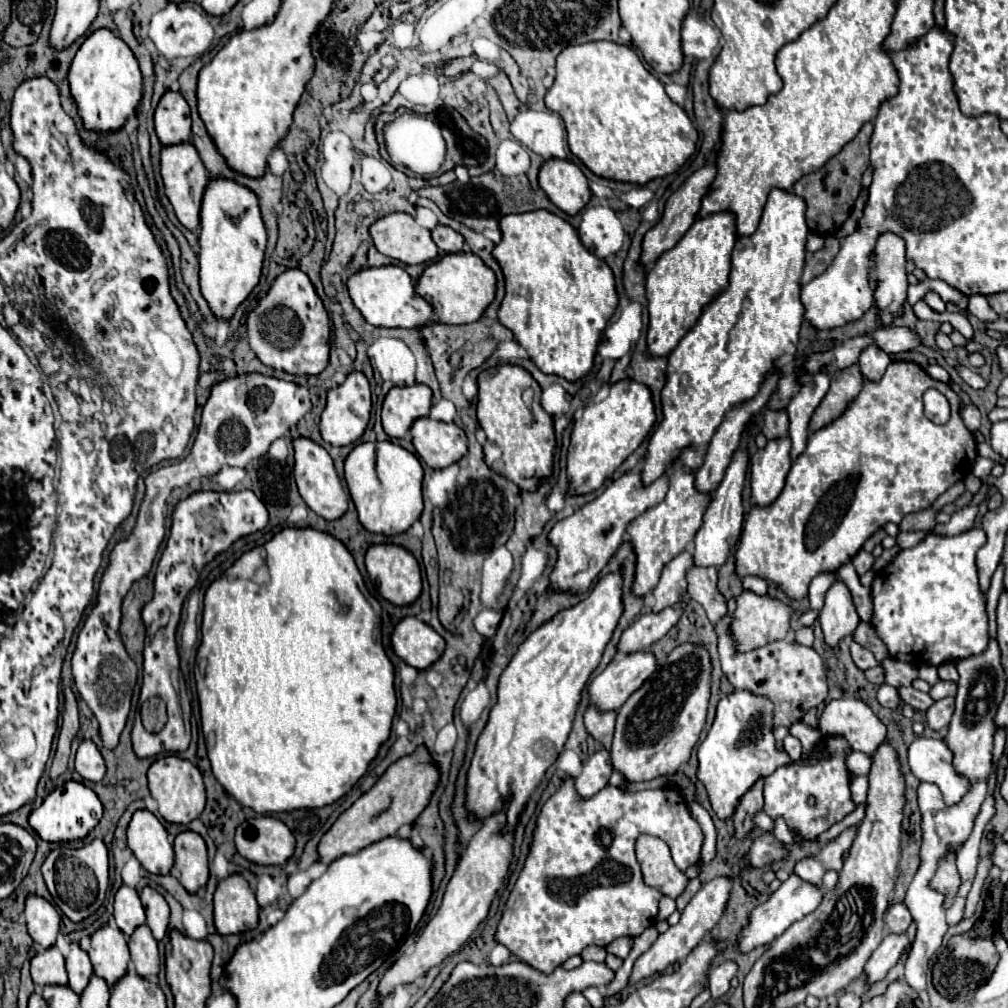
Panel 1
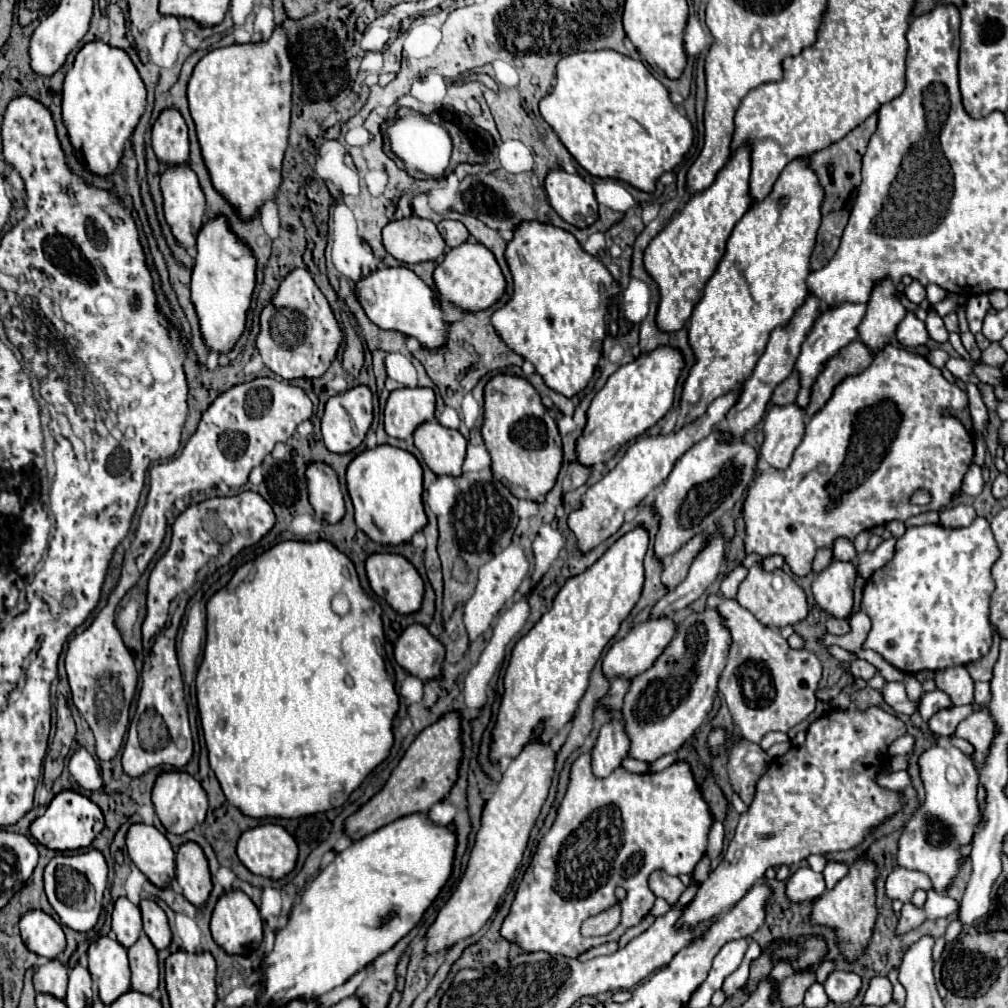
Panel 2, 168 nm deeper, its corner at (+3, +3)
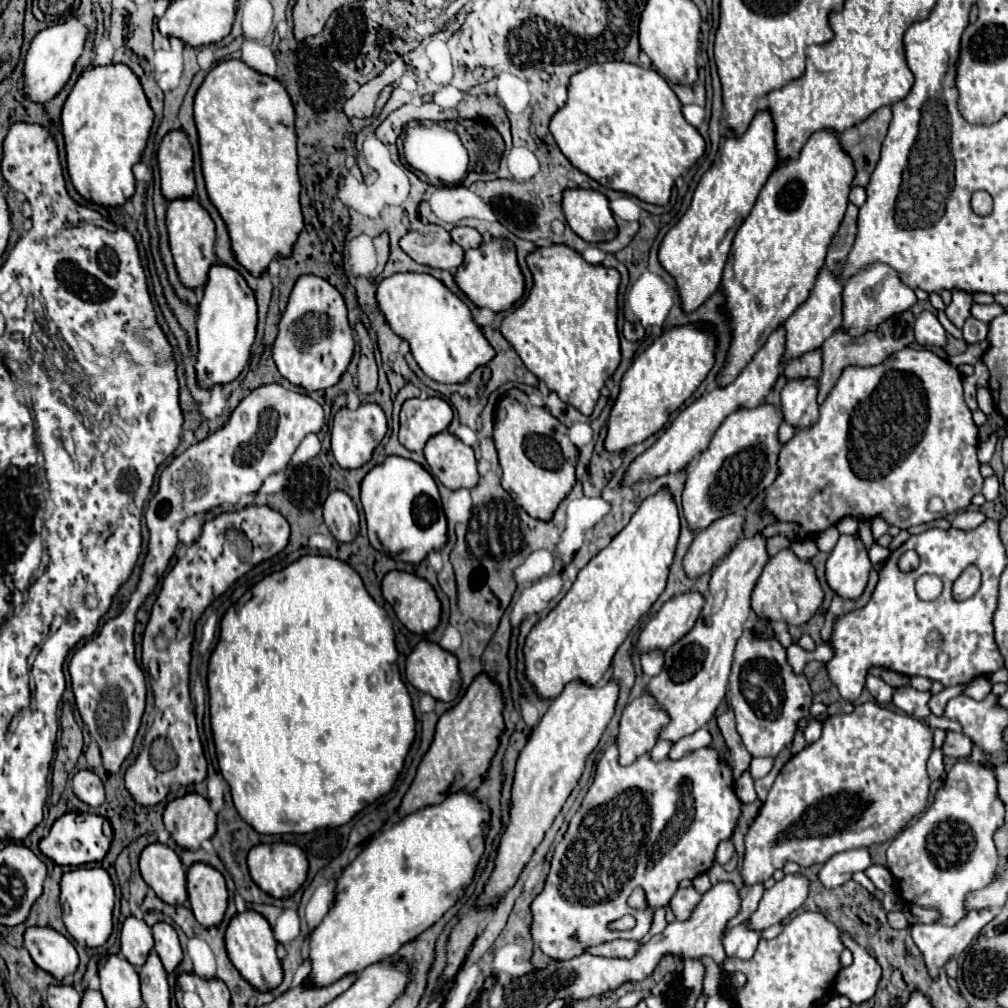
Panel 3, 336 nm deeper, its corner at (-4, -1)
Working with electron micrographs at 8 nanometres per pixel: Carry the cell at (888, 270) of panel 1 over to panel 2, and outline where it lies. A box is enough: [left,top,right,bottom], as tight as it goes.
[859,280,905,352]

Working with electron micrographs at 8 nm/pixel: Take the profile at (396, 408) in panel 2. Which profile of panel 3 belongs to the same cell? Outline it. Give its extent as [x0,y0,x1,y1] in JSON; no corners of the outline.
[400,398,452,452]

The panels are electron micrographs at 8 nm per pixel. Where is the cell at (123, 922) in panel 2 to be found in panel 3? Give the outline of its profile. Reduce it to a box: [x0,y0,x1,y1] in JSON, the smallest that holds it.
[120,916,154,968]

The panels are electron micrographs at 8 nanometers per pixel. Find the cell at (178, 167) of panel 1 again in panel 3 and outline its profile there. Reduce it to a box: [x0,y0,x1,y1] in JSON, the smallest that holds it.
[166,196,216,288]

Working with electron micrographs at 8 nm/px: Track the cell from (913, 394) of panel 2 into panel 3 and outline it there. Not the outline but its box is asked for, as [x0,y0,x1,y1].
[764,348,984,540]

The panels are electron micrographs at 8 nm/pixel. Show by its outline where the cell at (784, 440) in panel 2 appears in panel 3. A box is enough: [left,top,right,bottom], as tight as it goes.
[782,380,818,432]

